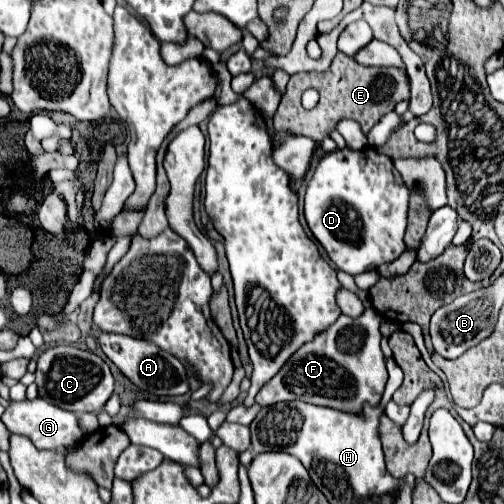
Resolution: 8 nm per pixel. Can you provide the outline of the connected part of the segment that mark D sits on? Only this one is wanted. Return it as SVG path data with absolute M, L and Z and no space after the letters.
M365 146L363 150L333 150L323 156L307 184L305 194L305 218L313 236L321 242L325 252L337 270L343 270L351 276L375 270L381 264L393 262L405 250L403 234L407 228L407 212L409 212L409 188L405 186L401 174L395 170L393 160L385 154L379 154L377 148Z

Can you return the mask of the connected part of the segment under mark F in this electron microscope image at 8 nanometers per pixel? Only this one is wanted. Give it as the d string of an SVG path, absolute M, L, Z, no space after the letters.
M363 312L359 318L341 314L327 330L305 342L295 356L257 392L255 402L271 406L287 400L303 400L319 406L339 408L343 412L359 412L363 402L377 404L387 382L385 356L381 352L381 316L379 312Z

